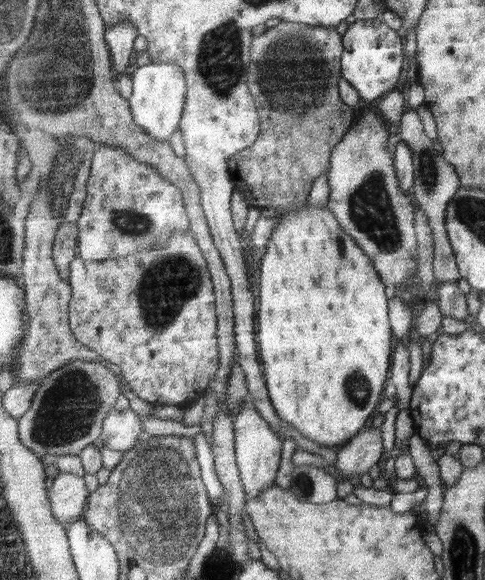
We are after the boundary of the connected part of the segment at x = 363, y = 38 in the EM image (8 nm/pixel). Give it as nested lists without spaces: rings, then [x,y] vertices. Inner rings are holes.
[[[381,18],[356,19],[343,35],[343,46],[342,76],[359,90],[364,101],[374,102],[396,88],[406,58],[402,38],[394,28],[386,26]]]

